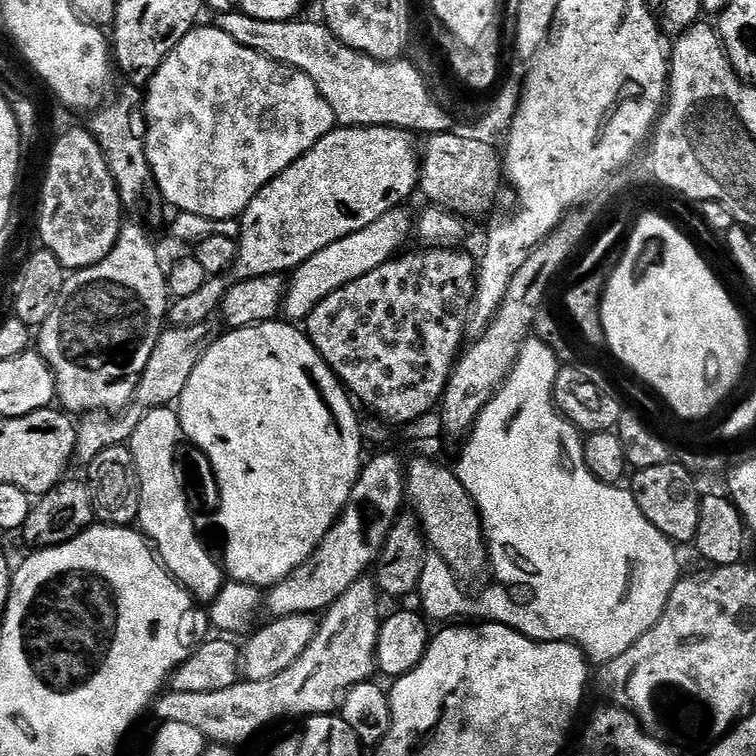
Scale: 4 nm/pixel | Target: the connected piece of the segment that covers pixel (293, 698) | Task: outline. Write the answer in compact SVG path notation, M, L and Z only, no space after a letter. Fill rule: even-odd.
M375 579L354 582L354 586L350 586L350 590L346 590L346 594L323 613L310 646L302 650L294 666L269 680L247 680L226 690L210 690L206 694L165 691L155 701L155 719L194 726L194 730L212 744L241 746L279 720L335 713L344 693L369 683L375 677L372 675L377 675L376 643L382 615L376 605L376 596L378 585Z

